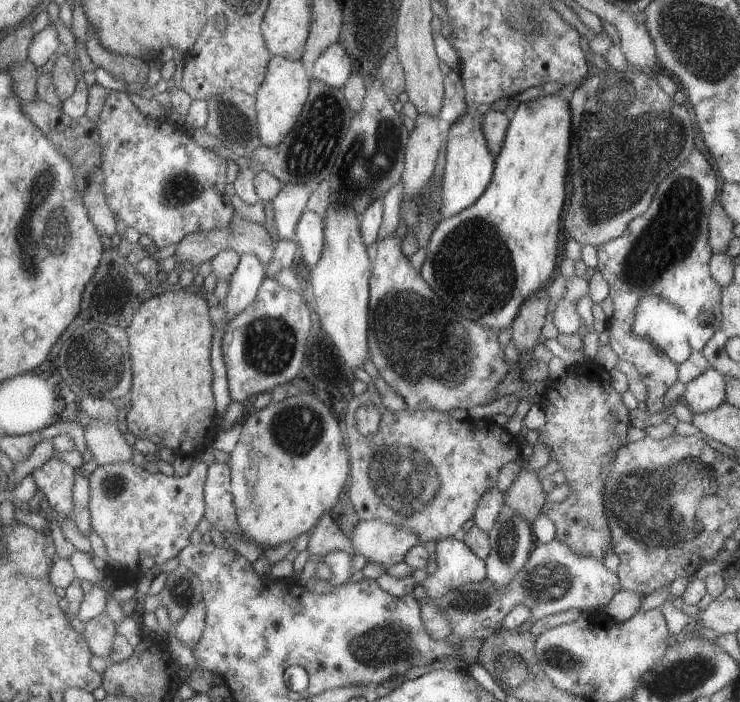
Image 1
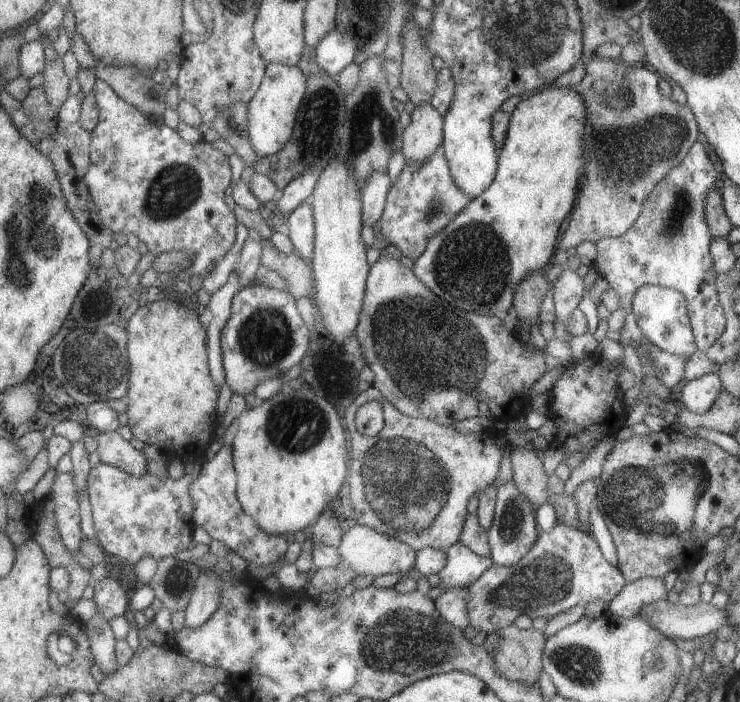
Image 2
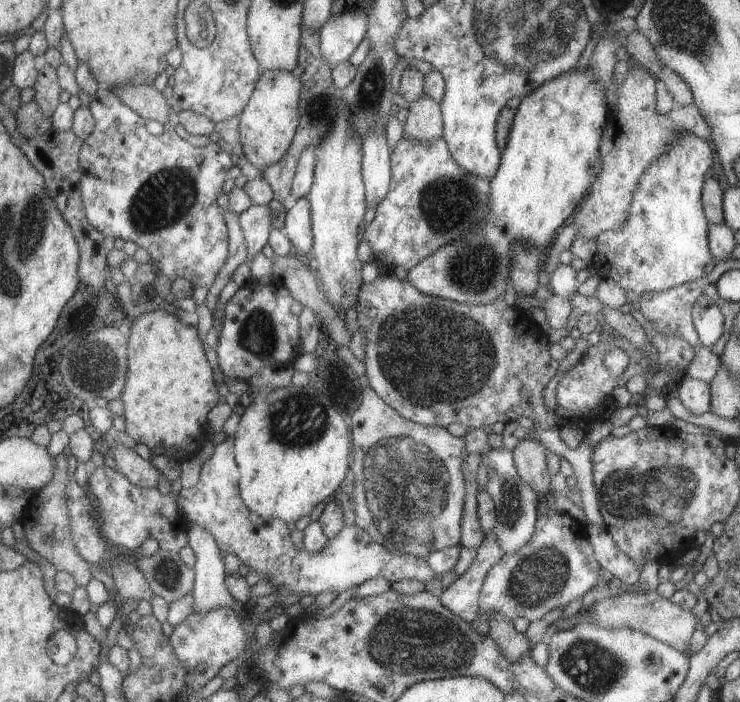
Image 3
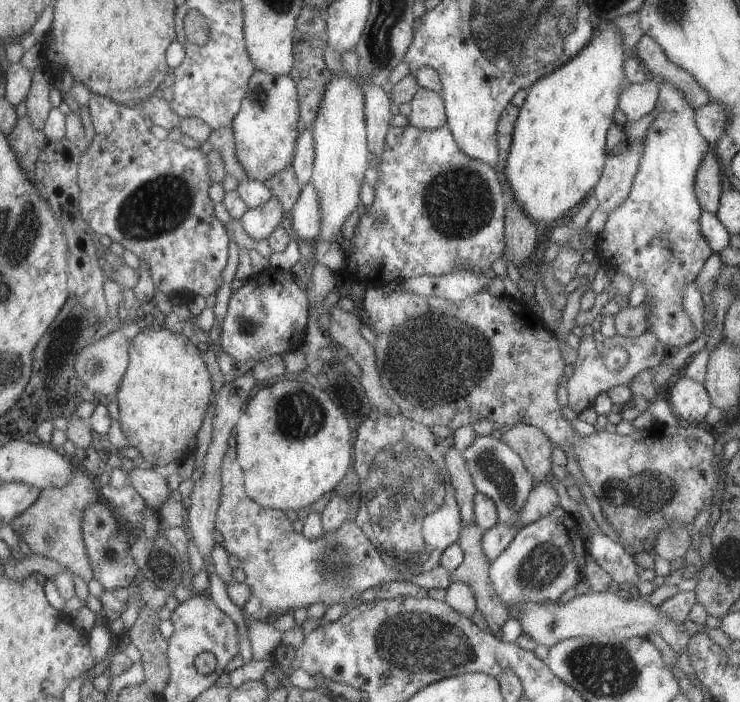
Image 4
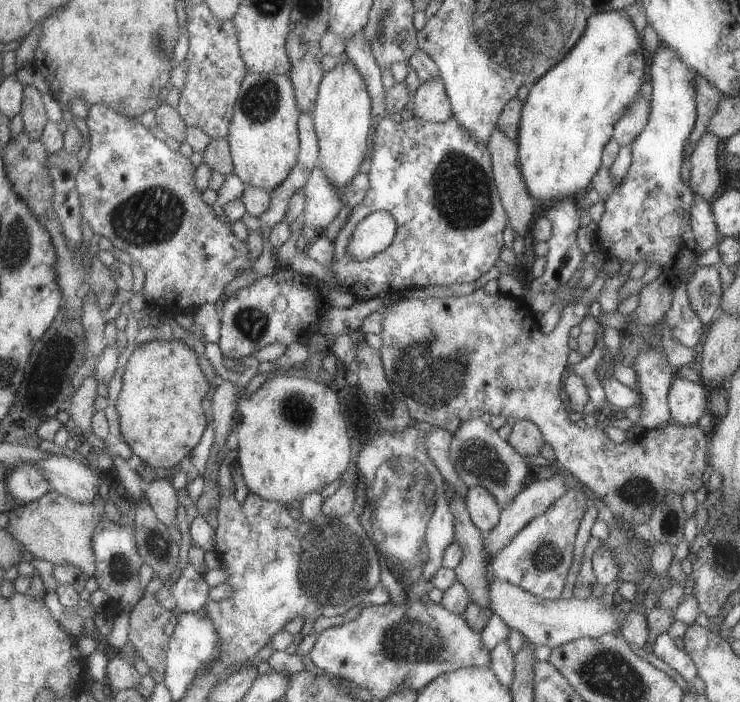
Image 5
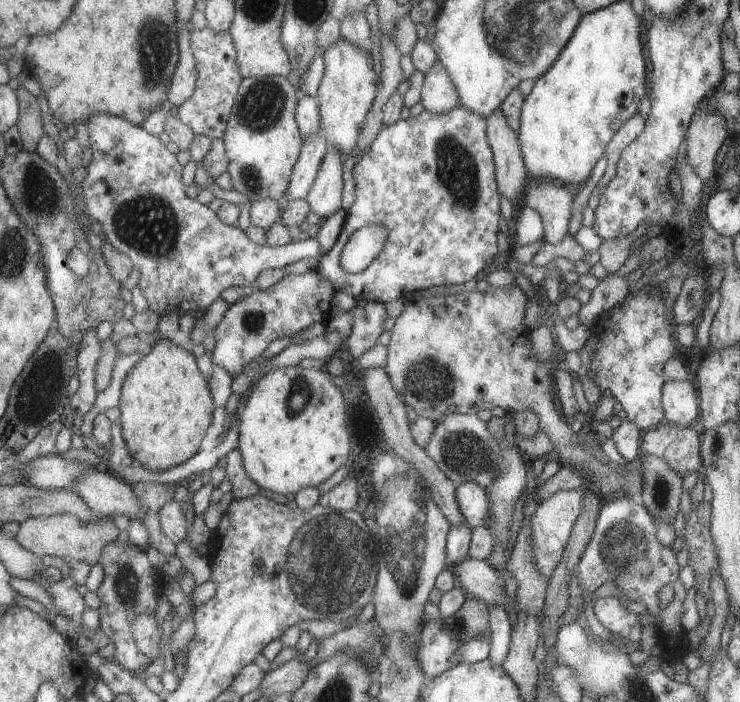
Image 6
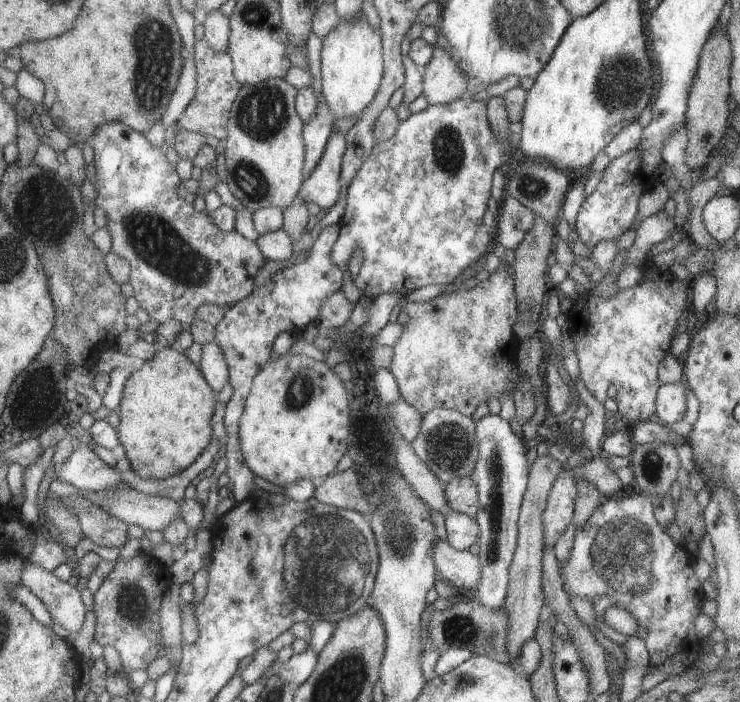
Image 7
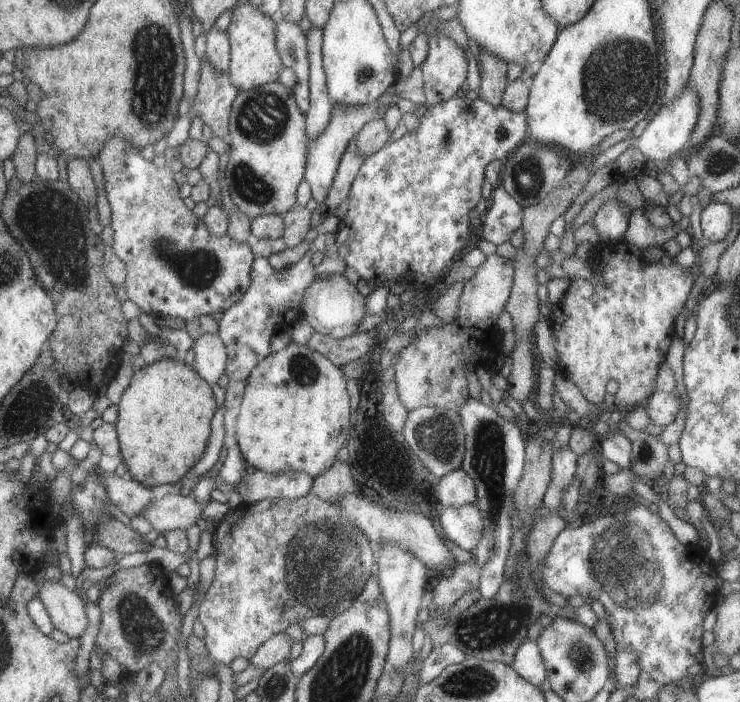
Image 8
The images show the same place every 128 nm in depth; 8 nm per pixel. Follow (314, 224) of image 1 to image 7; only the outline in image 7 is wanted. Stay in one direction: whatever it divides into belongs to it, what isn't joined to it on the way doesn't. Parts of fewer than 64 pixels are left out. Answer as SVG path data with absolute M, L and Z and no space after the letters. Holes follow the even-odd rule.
M336 128L331 132L325 150L313 172L302 182L297 198L303 203L314 203L327 212L340 195L339 174L344 149L343 134Z

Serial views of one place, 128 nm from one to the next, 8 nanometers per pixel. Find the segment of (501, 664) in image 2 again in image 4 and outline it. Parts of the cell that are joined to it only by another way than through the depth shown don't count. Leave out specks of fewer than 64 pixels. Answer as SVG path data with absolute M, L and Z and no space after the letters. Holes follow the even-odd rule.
M463 523L460 526L460 535L456 543L461 547L463 558L461 564L450 572L450 579L452 581L459 581L465 583L472 589L476 610L479 611L488 626L488 630L495 636L498 635L499 627L510 617L506 606L501 602L497 596L496 590L492 586L492 582L488 576L488 560L483 554L481 546L482 531L473 523Z

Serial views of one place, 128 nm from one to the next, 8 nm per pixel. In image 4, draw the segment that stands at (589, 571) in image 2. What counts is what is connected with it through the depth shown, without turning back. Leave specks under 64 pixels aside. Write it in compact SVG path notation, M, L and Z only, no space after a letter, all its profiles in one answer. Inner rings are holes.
M551 511L546 517L519 528L507 548L488 562L488 576L505 606L555 602L567 588L583 579L584 551L575 554L567 529Z

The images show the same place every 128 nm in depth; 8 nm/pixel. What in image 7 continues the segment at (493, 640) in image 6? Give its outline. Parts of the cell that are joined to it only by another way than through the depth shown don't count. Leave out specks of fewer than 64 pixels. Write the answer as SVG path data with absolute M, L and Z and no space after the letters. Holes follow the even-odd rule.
M485 414L475 420L475 440L477 440L477 462L471 472L471 480L478 493L478 508L475 522L478 525L478 560L480 578L475 599L485 608L501 610L508 584L508 569L512 562L518 538L517 520L521 500L525 492L528 469L524 441L519 440L507 421L501 416Z

